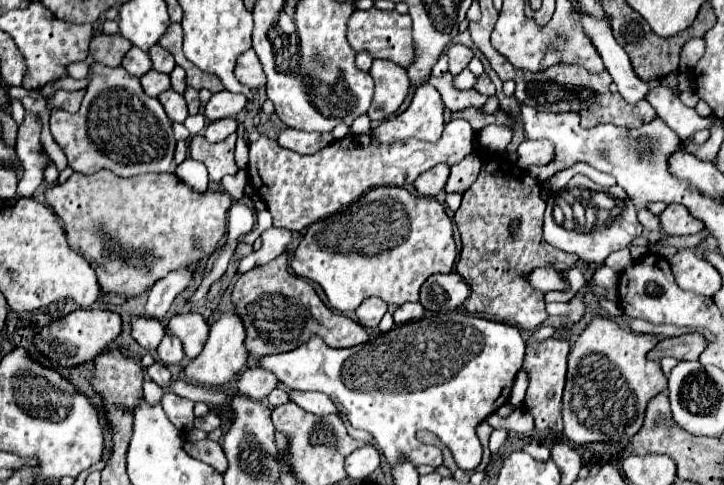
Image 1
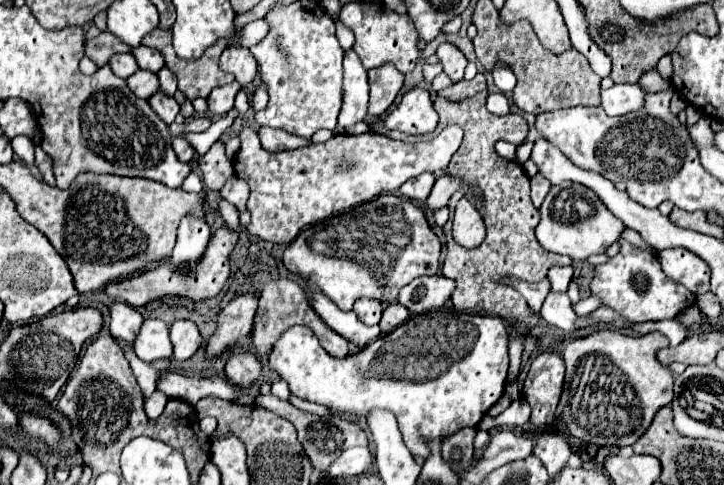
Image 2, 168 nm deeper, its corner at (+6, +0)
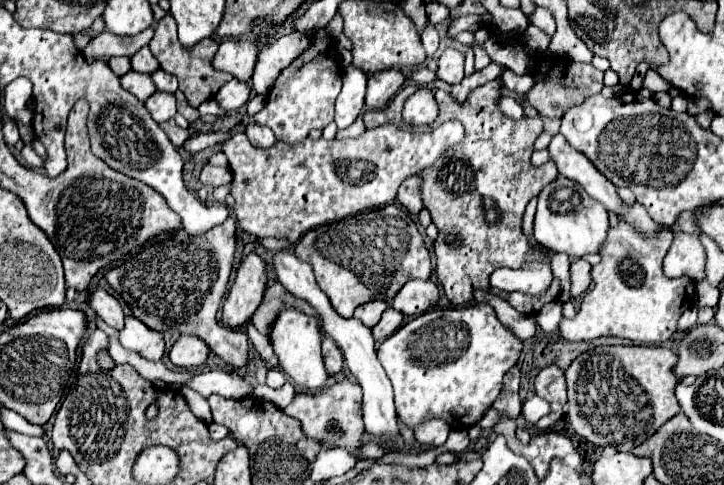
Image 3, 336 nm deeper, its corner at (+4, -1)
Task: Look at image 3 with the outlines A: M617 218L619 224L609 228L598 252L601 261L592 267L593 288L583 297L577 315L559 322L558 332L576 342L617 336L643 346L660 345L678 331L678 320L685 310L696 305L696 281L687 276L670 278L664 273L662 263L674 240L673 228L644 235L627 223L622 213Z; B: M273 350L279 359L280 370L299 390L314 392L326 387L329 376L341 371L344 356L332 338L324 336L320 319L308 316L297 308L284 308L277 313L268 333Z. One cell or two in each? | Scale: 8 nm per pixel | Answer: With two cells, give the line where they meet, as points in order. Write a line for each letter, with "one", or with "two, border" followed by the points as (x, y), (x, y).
A: one
B: two, border (324, 336), (321, 342), (321, 354), (324, 370), (328, 376)

